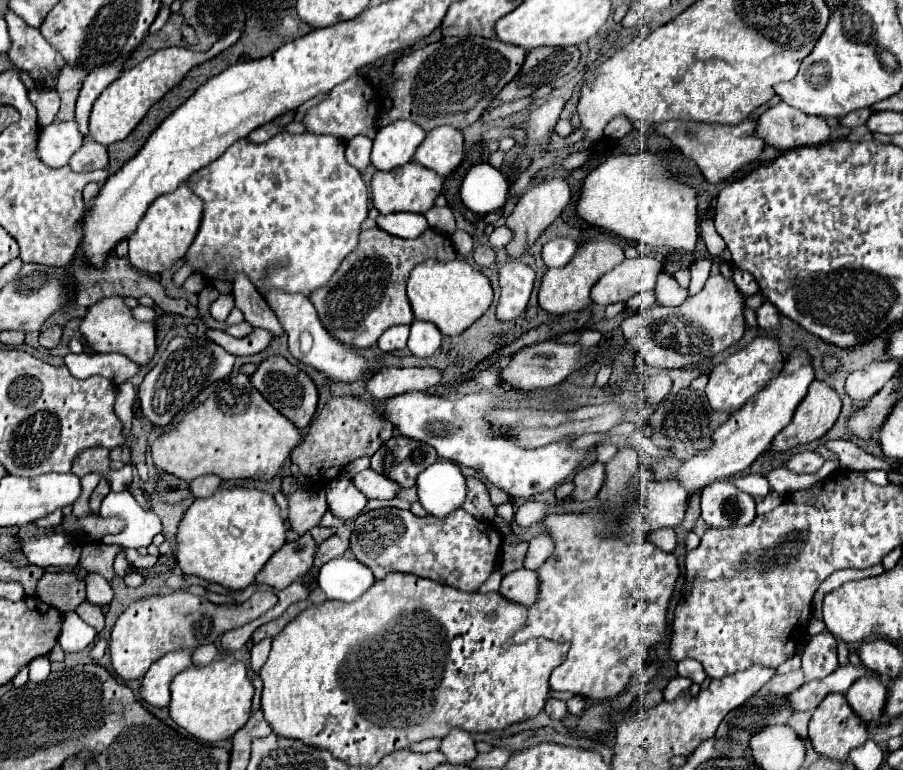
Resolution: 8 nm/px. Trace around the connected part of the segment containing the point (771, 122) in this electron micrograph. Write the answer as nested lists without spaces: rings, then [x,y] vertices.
[[[778,104],[756,120],[754,134],[766,142],[766,146],[778,150],[790,150],[798,146],[818,146],[830,136],[830,126],[820,116],[804,114],[788,104]]]

